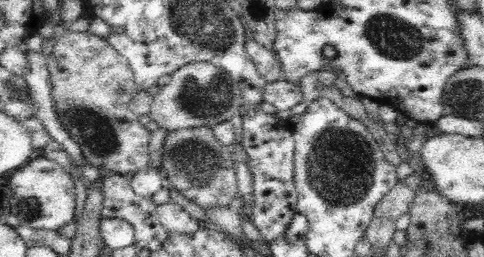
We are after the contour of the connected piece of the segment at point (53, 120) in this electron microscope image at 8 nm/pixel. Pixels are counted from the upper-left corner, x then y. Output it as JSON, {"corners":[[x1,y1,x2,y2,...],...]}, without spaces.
{"corners":[[27,50,26,55,29,60,29,72,23,74,23,79,30,90,32,103,36,108,34,117,45,126,49,136,63,146,63,150,69,154,69,158,77,170,81,170,83,151,65,130,54,109,55,101,51,94,53,87,51,87,49,69,47,69,47,56,31,50]]}

